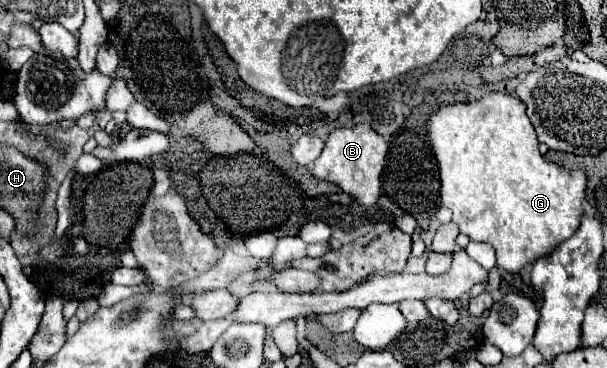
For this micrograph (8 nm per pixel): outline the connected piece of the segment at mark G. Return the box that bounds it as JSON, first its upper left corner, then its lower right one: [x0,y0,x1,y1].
[428,92,586,274]

